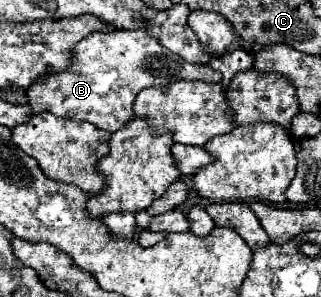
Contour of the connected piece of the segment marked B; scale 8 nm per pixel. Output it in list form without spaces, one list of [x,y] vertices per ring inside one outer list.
[[[112,31],[112,33],[90,33],[86,35],[82,41],[78,41],[72,49],[72,59],[70,65],[60,71],[60,73],[48,73],[46,79],[36,81],[28,87],[28,105],[34,113],[42,113],[48,111],[56,117],[66,117],[66,119],[74,119],[74,121],[88,121],[92,125],[96,125],[98,129],[104,131],[118,131],[122,129],[126,123],[130,123],[134,119],[134,99],[140,93],[140,89],[146,87],[158,87],[158,85],[168,85],[172,81],[178,79],[188,79],[188,81],[206,81],[206,83],[218,83],[222,79],[222,75],[214,69],[210,69],[208,65],[200,65],[200,63],[188,63],[182,57],[178,57],[176,53],[166,51],[160,41],[156,37],[150,37],[146,31]]]

